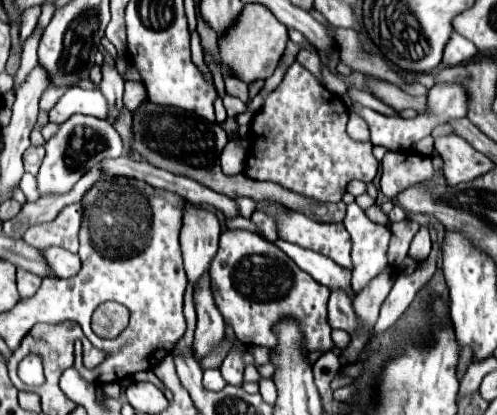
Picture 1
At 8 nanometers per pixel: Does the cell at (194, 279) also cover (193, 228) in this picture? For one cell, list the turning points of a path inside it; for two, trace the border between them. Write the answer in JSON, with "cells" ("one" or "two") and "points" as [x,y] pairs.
{"cells":"one","points":[[191,269]]}

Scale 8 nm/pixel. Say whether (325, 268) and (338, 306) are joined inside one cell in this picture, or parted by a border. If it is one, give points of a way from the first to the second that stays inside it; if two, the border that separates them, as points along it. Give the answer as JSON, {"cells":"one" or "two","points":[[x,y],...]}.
{"cells":"two","points":[[330,290],[334,288],[345,290],[347,292],[347,295],[350,295],[350,298],[352,300]]}

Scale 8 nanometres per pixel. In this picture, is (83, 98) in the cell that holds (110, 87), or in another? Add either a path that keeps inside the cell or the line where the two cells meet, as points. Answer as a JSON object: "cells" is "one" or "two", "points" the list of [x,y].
{"cells":"two","points":[[98,87],[101,90],[101,93],[103,93],[103,95],[107,98],[107,101],[109,102],[110,115],[108,116],[108,120]]}

